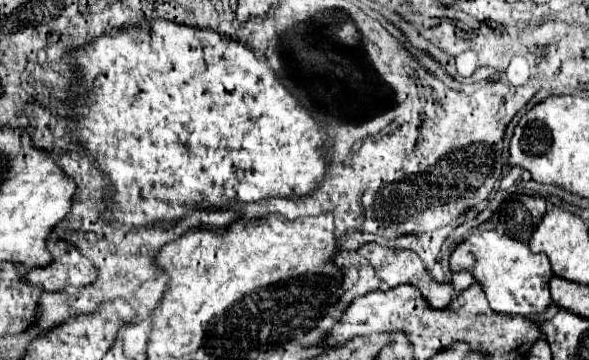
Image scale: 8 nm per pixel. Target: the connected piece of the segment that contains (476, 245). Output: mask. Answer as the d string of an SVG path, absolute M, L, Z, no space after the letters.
M480 230L460 242L450 256L450 268L454 272L470 270L482 284L490 308L500 314L536 316L542 314L552 302L548 284L554 270L546 254L534 254L526 244L500 234L498 230Z

